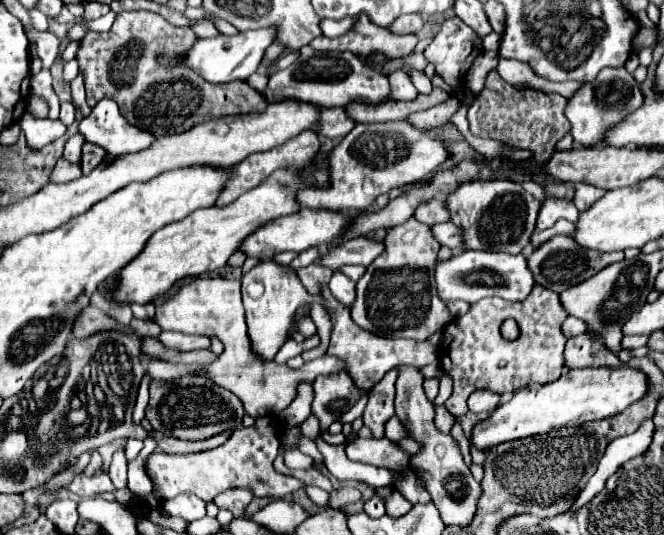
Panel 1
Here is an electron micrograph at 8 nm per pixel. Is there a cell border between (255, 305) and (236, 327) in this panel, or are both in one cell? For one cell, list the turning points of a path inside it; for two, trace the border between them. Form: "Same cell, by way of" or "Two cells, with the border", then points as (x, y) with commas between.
Two cells, with the border (241, 282), (247, 335), (251, 340), (251, 349), (255, 353), (256, 358), (273, 361)

